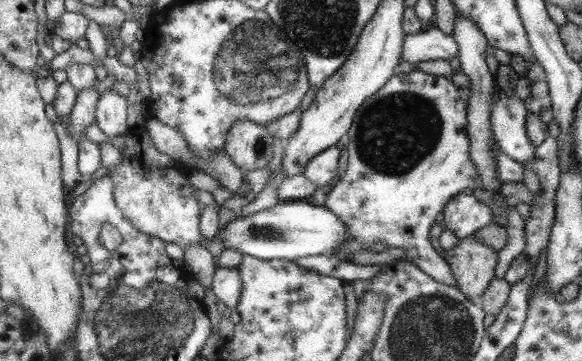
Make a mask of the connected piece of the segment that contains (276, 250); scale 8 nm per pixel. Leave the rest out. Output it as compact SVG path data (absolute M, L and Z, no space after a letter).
M310 199L290 203L278 201L276 207L264 209L250 217L236 217L222 233L218 231L218 235L222 235L226 249L234 249L244 257L256 257L264 261L294 261L308 255L332 255L346 243L346 227L340 217L332 215L324 207L312 205Z

